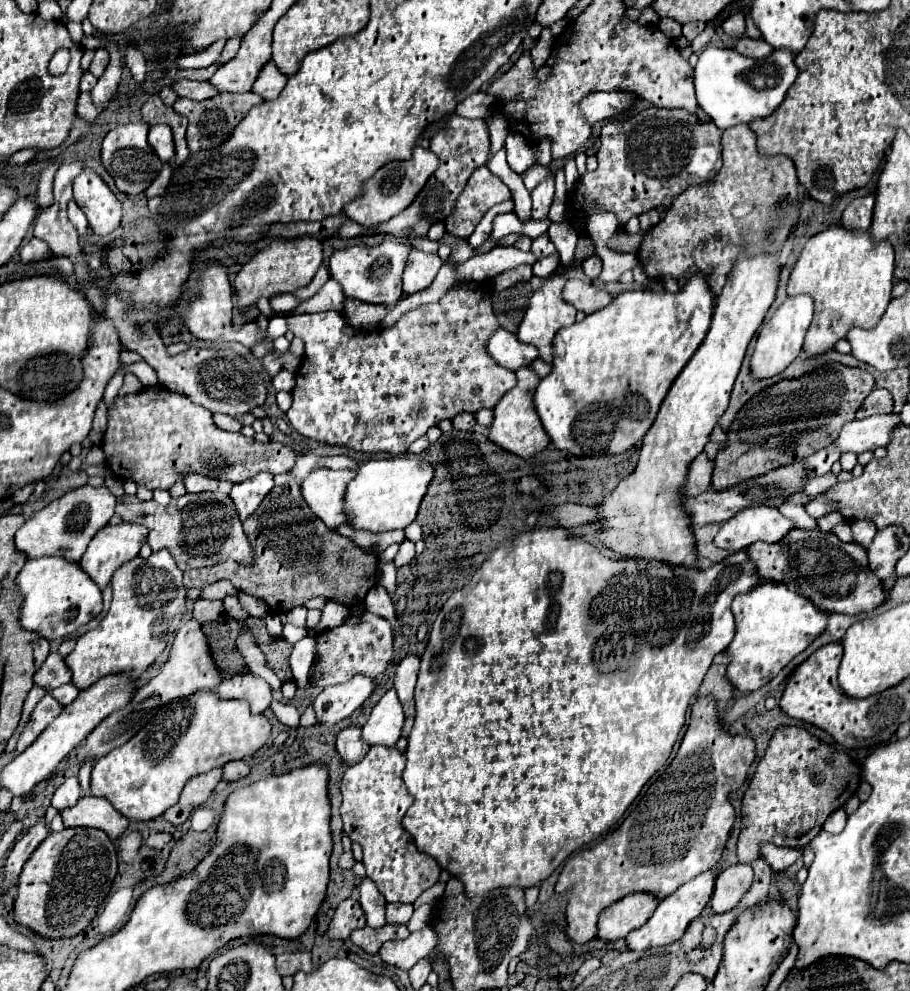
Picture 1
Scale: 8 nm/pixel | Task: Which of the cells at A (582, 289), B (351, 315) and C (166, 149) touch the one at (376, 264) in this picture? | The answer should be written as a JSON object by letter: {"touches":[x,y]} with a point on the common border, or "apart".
{"A":"apart","B":{"touches":[366,301]},"C":"apart"}

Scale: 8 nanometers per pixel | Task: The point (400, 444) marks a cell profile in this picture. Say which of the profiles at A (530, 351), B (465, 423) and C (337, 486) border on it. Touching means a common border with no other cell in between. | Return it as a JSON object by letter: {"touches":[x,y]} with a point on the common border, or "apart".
{"A":{"touches":[491,357]},"B":{"touches":[460,413]},"C":"apart"}

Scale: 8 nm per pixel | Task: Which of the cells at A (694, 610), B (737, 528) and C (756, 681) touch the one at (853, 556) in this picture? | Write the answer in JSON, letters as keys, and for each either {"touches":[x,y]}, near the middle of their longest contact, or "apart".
{"A":{"touches":[752,565]},"B":{"touches":[767,541]},"C":{"touches":[797,594]}}

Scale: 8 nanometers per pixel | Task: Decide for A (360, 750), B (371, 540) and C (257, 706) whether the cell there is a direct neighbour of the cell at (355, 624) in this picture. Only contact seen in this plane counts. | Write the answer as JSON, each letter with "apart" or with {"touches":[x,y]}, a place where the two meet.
{"A":"apart","B":"apart","C":"apart"}

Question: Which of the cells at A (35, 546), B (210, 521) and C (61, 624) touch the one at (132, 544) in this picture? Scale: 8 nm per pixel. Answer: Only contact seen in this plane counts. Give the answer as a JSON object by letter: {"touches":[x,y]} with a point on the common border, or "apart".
{"A":{"touches":[90,541]},"B":{"touches":[139,524]},"C":{"touches":[88,576]}}

